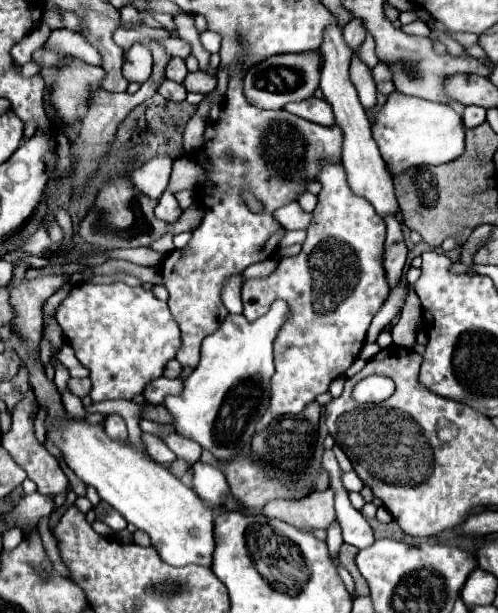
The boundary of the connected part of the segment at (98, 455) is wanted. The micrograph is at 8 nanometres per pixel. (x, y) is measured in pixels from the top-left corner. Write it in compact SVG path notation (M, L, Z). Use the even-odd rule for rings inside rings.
M68 418L64 424L52 426L50 420L46 420L46 430L48 430L48 438L64 452L64 460L74 470L74 474L80 480L84 480L84 484L94 486L98 490L100 498L104 502L108 502L110 506L114 506L128 520L128 524L134 524L138 530L144 530L150 536L152 546L158 550L158 556L166 564L170 564L170 566L198 564L204 568L212 566L212 554L216 548L214 510L192 488L184 486L170 470L166 470L164 466L150 460L144 452L136 452L130 442L124 444L124 442L110 440L104 432L104 428L100 428L98 424L90 424L86 420L76 422L72 418Z

